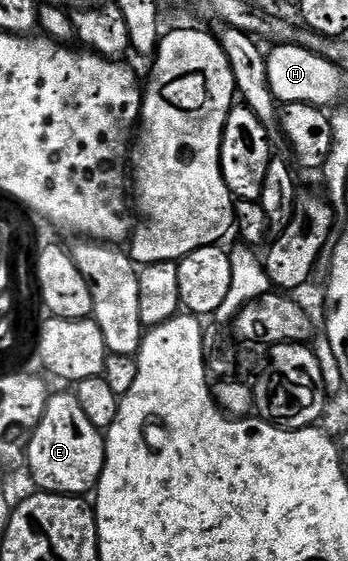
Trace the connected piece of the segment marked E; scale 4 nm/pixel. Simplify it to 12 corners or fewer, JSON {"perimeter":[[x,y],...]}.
{"perimeter":[[51,393],[25,443],[39,491],[86,496],[106,439],[77,393]]}

